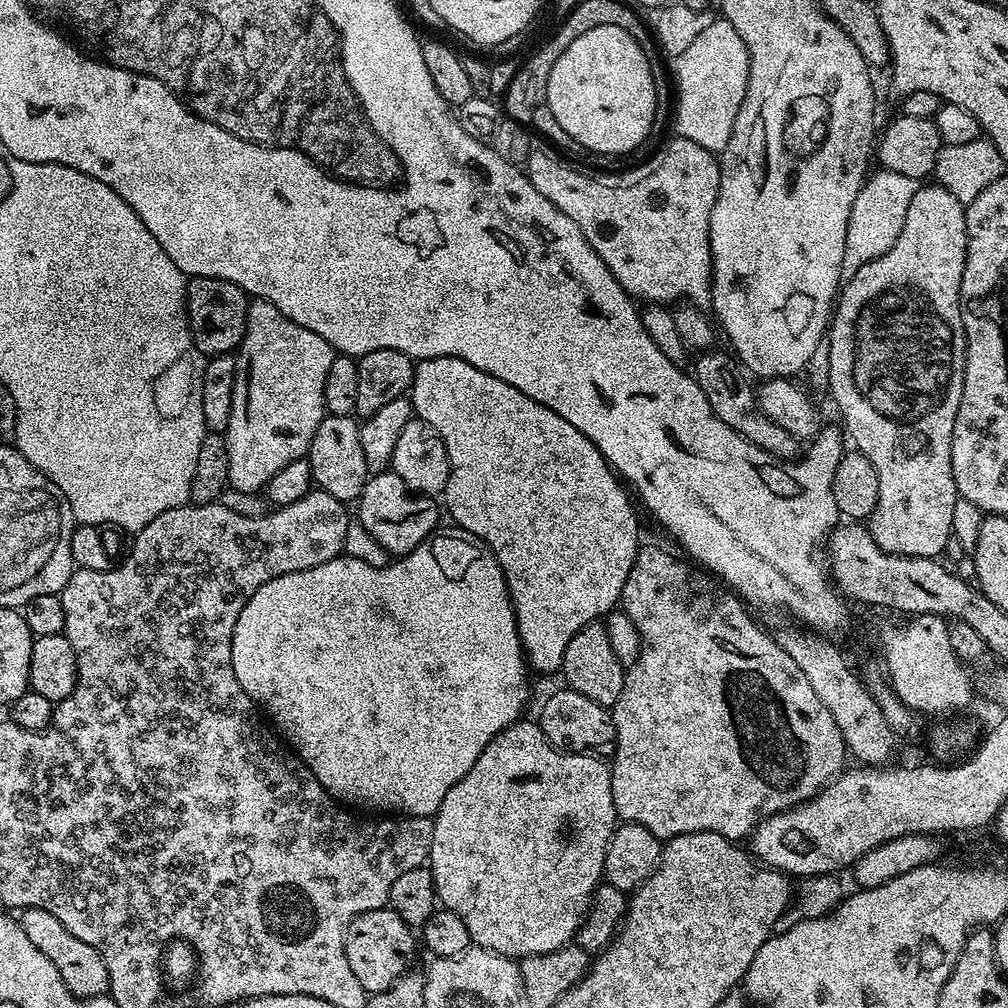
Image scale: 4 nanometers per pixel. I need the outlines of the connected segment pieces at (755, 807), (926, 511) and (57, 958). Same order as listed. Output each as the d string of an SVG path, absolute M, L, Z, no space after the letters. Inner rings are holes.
M641 547L634 558L634 566L630 566L630 578L626 578L626 586L620 595L622 611L630 614L630 619L633 620L634 626L638 626L638 634L642 634L642 654L634 667L625 671L624 689L622 690L622 694L618 694L618 702L616 705L610 709L612 721L616 727L616 753L610 758L614 806L616 807L616 815L621 821L629 824L637 824L638 826L646 826L646 830L650 830L650 834L654 834L661 842L667 842L674 839L675 836L690 834L691 832L717 832L730 841L740 842L743 841L743 836L744 839L751 837L752 833L755 832L756 828L760 825L761 820L765 820L766 817L773 816L779 812L784 812L787 808L795 808L796 805L804 804L807 800L818 795L824 785L830 783L831 780L835 780L841 772L845 771L846 763L844 764L844 756L846 757L846 749L844 739L842 738L842 730L838 730L838 722L834 722L834 714L830 714L830 710L826 710L826 706L822 706L822 701L818 699L818 694L814 694L814 690L810 686L810 681L806 679L806 674L802 674L802 669L798 666L798 662L794 662L794 658L790 658L790 654L786 654L786 650L782 650L779 639L777 639L775 635L771 636L770 633L763 632L763 630L752 621L753 613L749 611L744 601L741 600L735 592L729 590L723 583L717 582L707 571L693 566L687 559L684 560L679 560L678 557L671 556L664 548Z
M928 183L920 186L914 195L914 200L906 213L902 234L898 234L898 242L894 242L894 246L890 246L890 250L886 250L886 254L866 262L866 266L862 266L847 277L846 283L838 293L838 299L835 301L834 311L830 317L830 327L826 333L826 347L828 350L827 391L832 392L832 400L836 403L841 418L844 419L843 431L849 441L852 439L856 443L853 444L855 451L870 458L870 462L875 466L878 474L878 502L866 521L869 534L883 552L892 552L895 556L936 558L952 540L954 506L958 499L952 473L952 431L954 430L954 418L958 418L958 402L962 402L964 359L966 358L966 334L960 309L960 287L962 286L962 270L966 266L968 235L966 234L965 205L960 204L958 198L954 198L954 194L950 194L950 190L946 190L940 184Z
M26 908L19 913L18 919L22 930L26 930L26 938L30 938L30 942L34 942L34 946L38 946L38 950L42 950L50 962L54 962L58 974L62 974L62 982L66 982L75 996L88 1000L92 996L103 996L108 992L106 962L102 954L98 954L94 946L82 942L82 938L74 938L74 934L70 934L70 930L66 930L66 926L62 926L62 922L50 914L50 910Z

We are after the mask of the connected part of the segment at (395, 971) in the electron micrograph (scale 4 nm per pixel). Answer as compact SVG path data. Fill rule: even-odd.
M387 906L358 914L348 923L344 935L346 962L350 962L350 970L354 970L354 978L362 982L365 992L371 994L386 990L409 967L408 959L415 954L416 944L418 948L417 937L415 940L412 936L415 936L413 929Z

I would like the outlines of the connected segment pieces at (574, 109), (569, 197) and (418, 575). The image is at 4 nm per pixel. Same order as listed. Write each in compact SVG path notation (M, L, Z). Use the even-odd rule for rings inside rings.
M594 26L594 30L578 34L578 38L574 38L574 42L570 42L566 50L562 50L558 62L554 62L554 70L550 70L550 82L546 86L548 95L546 112L556 119L557 126L565 132L568 140L578 142L583 148L587 148L589 153L601 152L604 156L620 156L623 152L632 152L651 134L652 123L656 120L656 80L652 77L652 63L653 61L644 52L644 45L634 42L634 38L630 38L626 30L622 30L619 26Z
M677 135L676 140L668 140L645 164L640 164L637 168L628 168L624 173L620 172L596 172L591 176L588 172L579 172L563 155L555 156L552 152L540 146L533 147L532 153L528 155L526 161L526 175L528 181L534 186L534 190L538 190L538 194L542 194L542 198L546 198L558 210L562 210L562 214L566 214L566 218L570 218L573 222L578 222L578 230L582 230L582 234L586 238L586 242L590 242L590 246L594 246L594 250L598 254L598 258L602 258L602 262L606 262L606 266L610 270L610 274L614 274L614 278L622 286L622 290L627 292L629 296L637 301L649 300L652 304L670 304L675 305L677 302L691 302L700 306L711 297L712 294L712 255L710 254L710 210L714 210L714 202L718 198L718 186L720 185L720 161L711 152L707 152L702 146L698 146L696 142L690 142L685 136Z
M455 531L433 532L413 552L393 559L393 564L388 564L385 568L367 564L356 556L341 554L330 562L322 562L322 566L282 574L263 584L250 598L250 602L242 606L242 614L238 614L238 622L232 635L232 661L238 686L246 690L248 697L263 709L266 716L268 711L267 719L274 725L275 731L312 771L314 778L318 778L328 795L349 809L373 808L376 811L373 813L376 814L429 818L435 816L438 806L442 806L442 798L446 798L450 791L450 786L454 786L454 782L461 780L466 770L474 766L478 754L482 754L485 746L498 733L506 730L506 726L515 724L525 715L530 669L524 658L524 648L520 644L516 615L504 581L504 571L502 566L498 566L498 558L494 558L483 540L478 539L473 532Z

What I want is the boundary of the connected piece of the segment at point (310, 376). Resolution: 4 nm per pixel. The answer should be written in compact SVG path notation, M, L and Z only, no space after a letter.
M253 299L249 303L248 313L246 314L246 330L240 347L235 353L234 402L230 409L230 422L228 423L228 429L222 434L228 451L228 482L233 489L236 487L240 492L259 493L268 485L270 478L274 478L274 474L278 474L278 470L282 470L282 466L290 466L290 462L303 460L307 457L308 447L312 445L314 434L326 415L323 386L326 384L326 374L330 371L333 357L334 349L328 345L326 338L318 338L318 334L314 334L314 330L306 330L306 326L298 326L298 322L286 318L286 314L282 314L282 310L278 310L278 306L274 306L268 300Z

